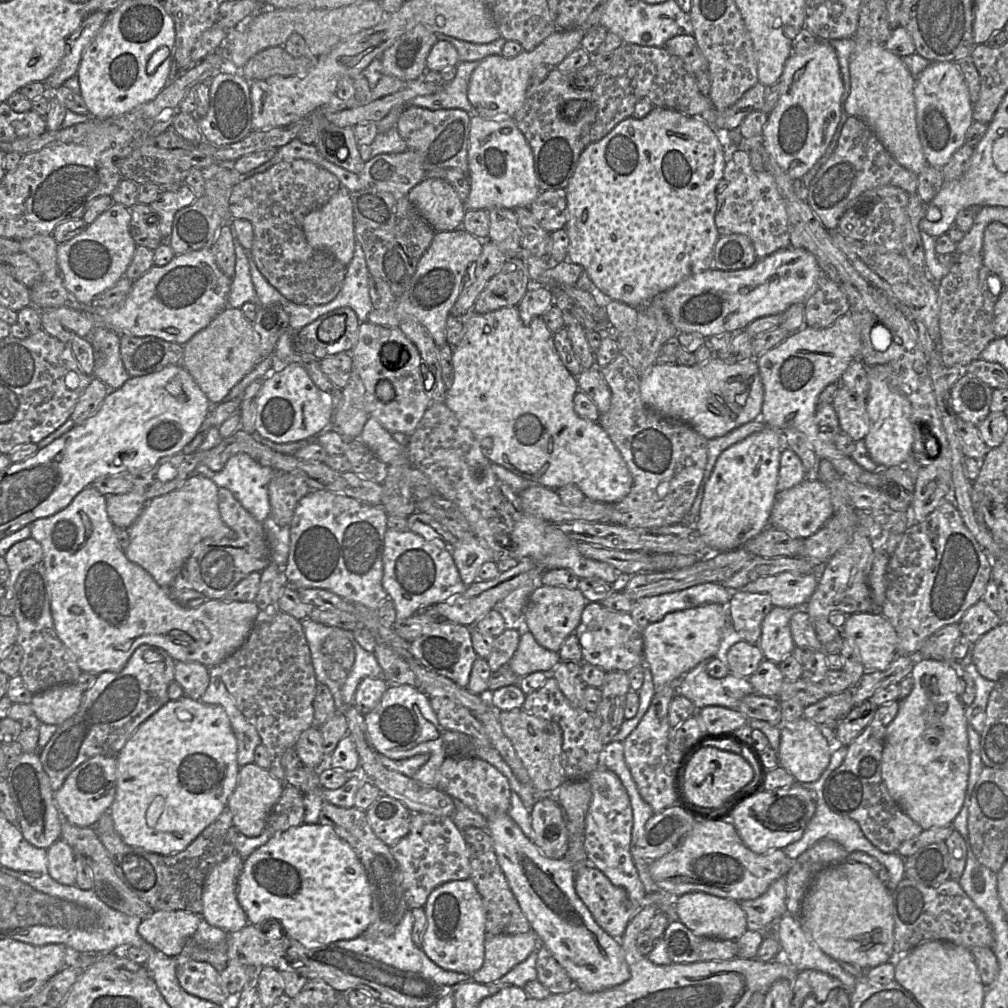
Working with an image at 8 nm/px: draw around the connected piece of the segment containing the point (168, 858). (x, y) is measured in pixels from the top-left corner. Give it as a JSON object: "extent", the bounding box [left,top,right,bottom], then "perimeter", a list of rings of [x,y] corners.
{"extent":[93,807,239,914],"perimeter":[[[226,807],[183,851],[161,855],[126,844],[114,827],[109,811],[103,813],[93,826],[106,849],[114,868],[124,884],[154,911],[183,910],[202,914],[203,888],[211,869],[235,853],[239,834],[232,815]]]}

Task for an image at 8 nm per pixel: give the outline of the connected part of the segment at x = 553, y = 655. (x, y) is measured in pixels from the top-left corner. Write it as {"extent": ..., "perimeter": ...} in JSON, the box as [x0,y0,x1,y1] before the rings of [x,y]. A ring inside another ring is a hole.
{"extent":[508,630,560,678],"perimeter":[[[525,630],[520,635],[518,647],[508,665],[522,678],[537,671],[550,674],[560,661],[558,652],[544,648],[530,631]]]}

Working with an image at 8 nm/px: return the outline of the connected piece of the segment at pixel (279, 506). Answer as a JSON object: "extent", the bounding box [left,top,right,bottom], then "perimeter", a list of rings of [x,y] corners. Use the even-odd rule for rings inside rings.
{"extent":[268,472,310,526],"perimeter":[[[277,472],[268,486],[270,516],[279,526],[290,526],[298,502],[310,491],[302,478]]]}

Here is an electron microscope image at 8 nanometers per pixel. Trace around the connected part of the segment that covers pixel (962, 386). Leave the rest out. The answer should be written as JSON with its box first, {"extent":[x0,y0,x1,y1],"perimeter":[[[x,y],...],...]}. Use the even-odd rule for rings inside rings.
{"extent":[951,373,992,426],"perimeter":[[[964,373],[951,388],[951,405],[957,418],[978,426],[990,413],[992,388]]]}

